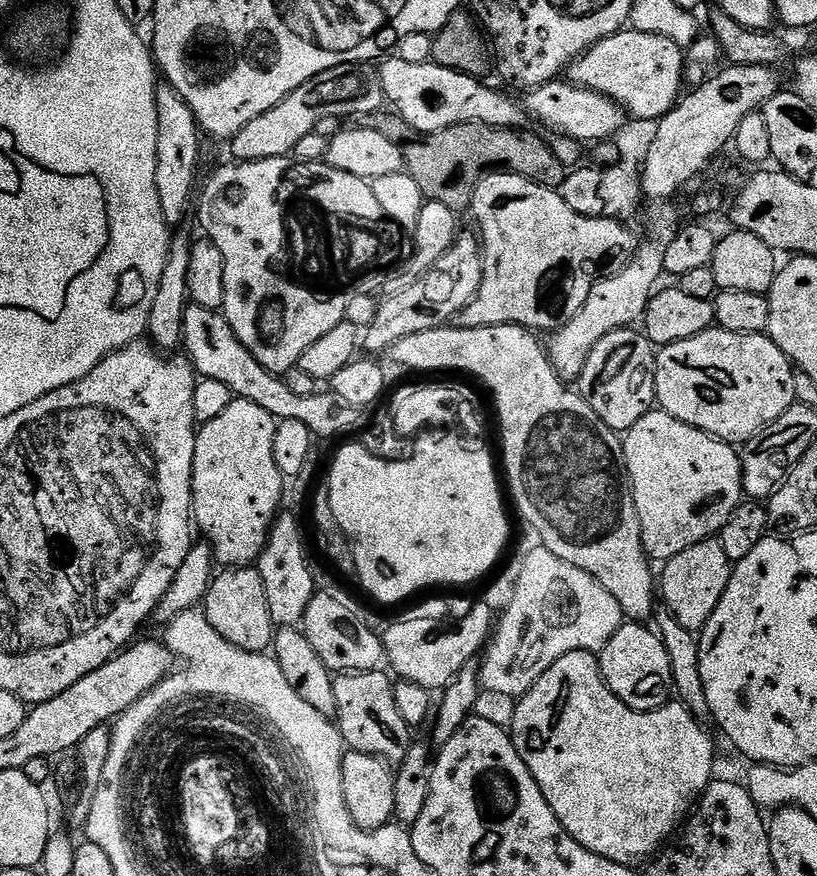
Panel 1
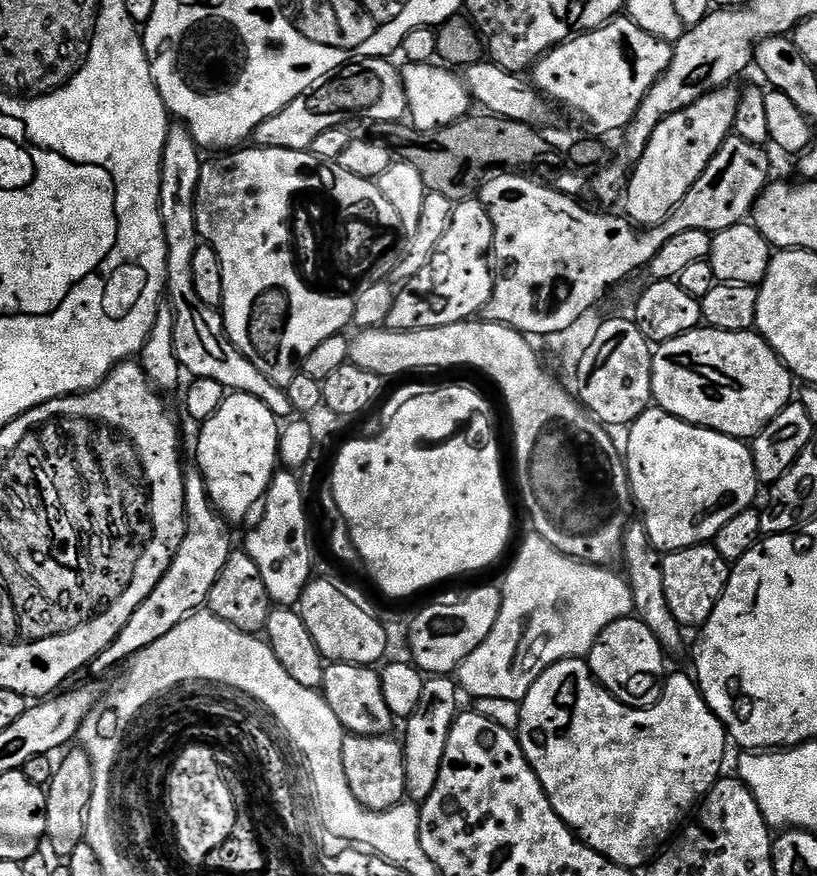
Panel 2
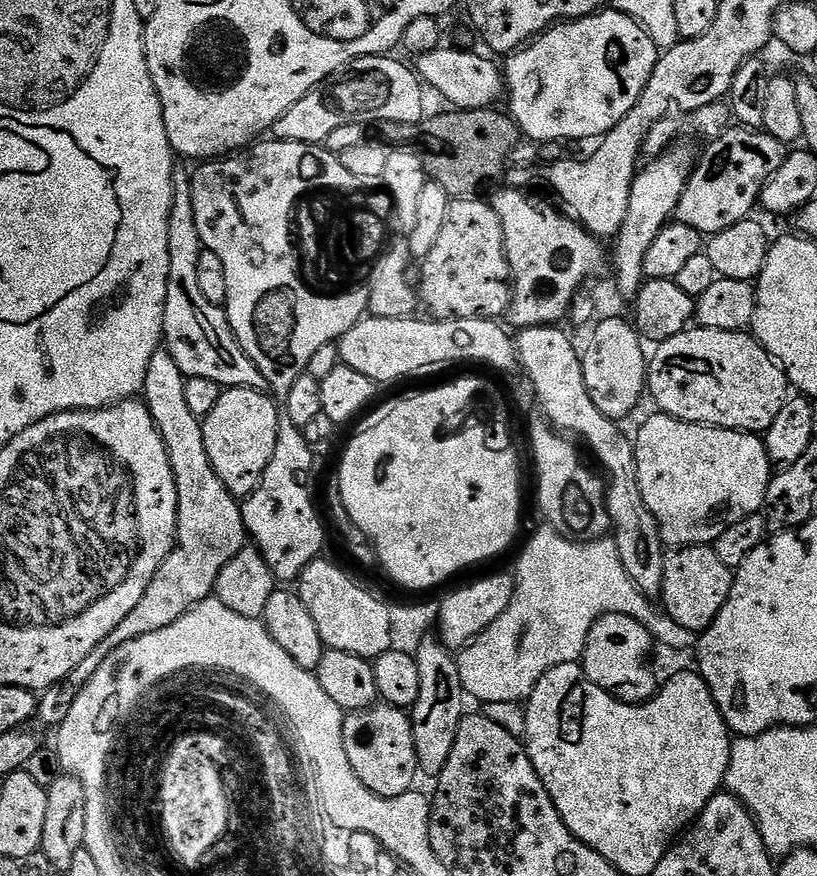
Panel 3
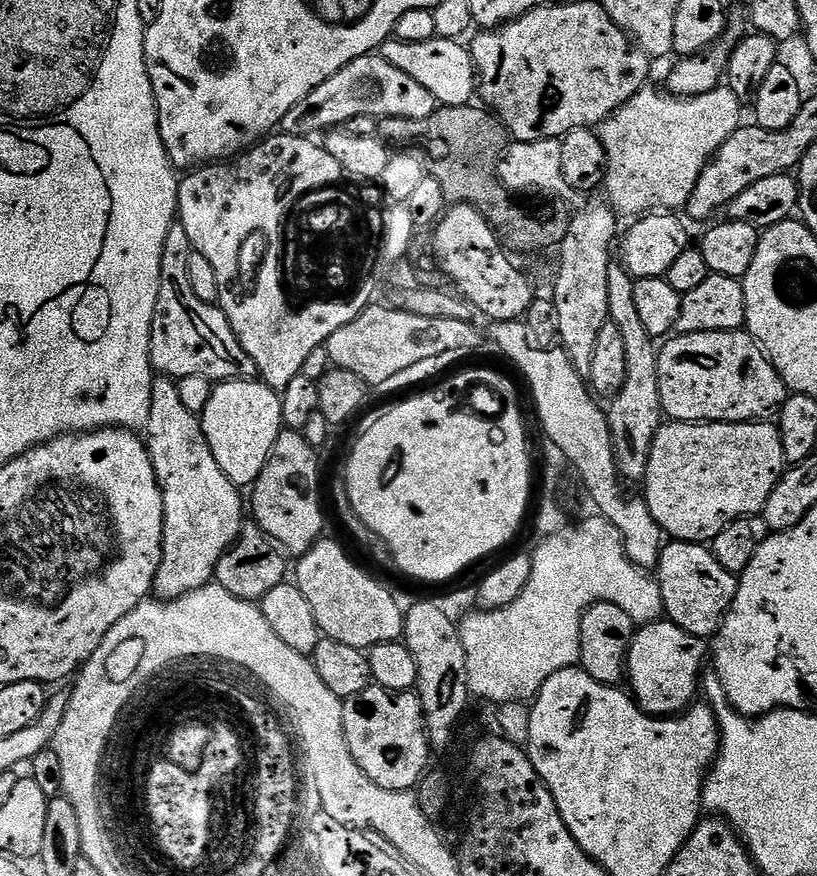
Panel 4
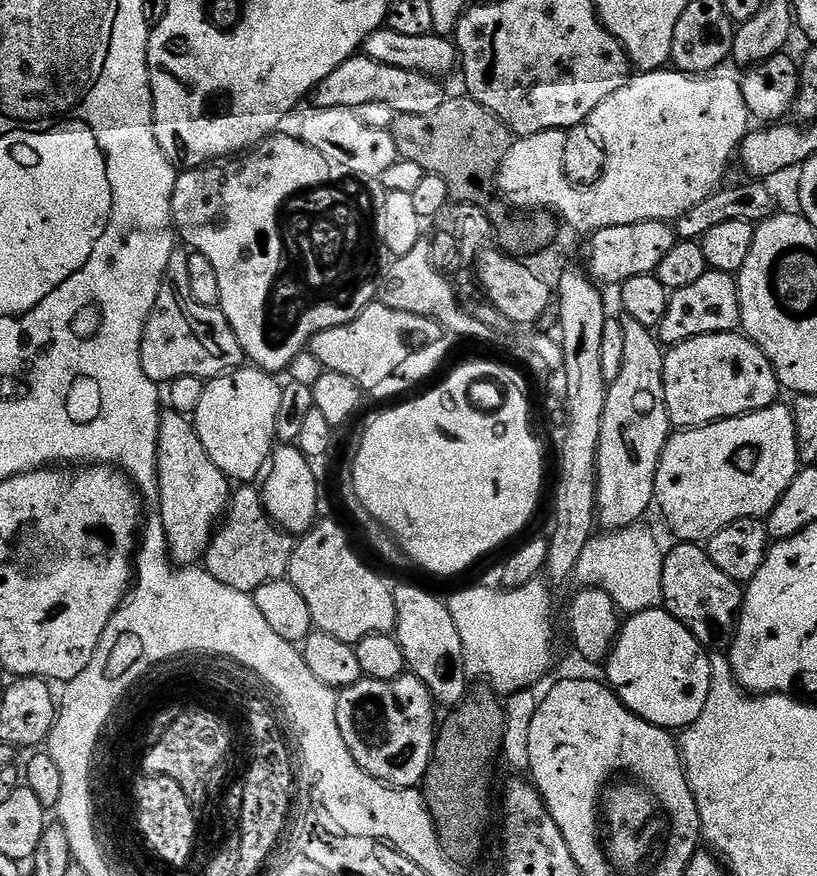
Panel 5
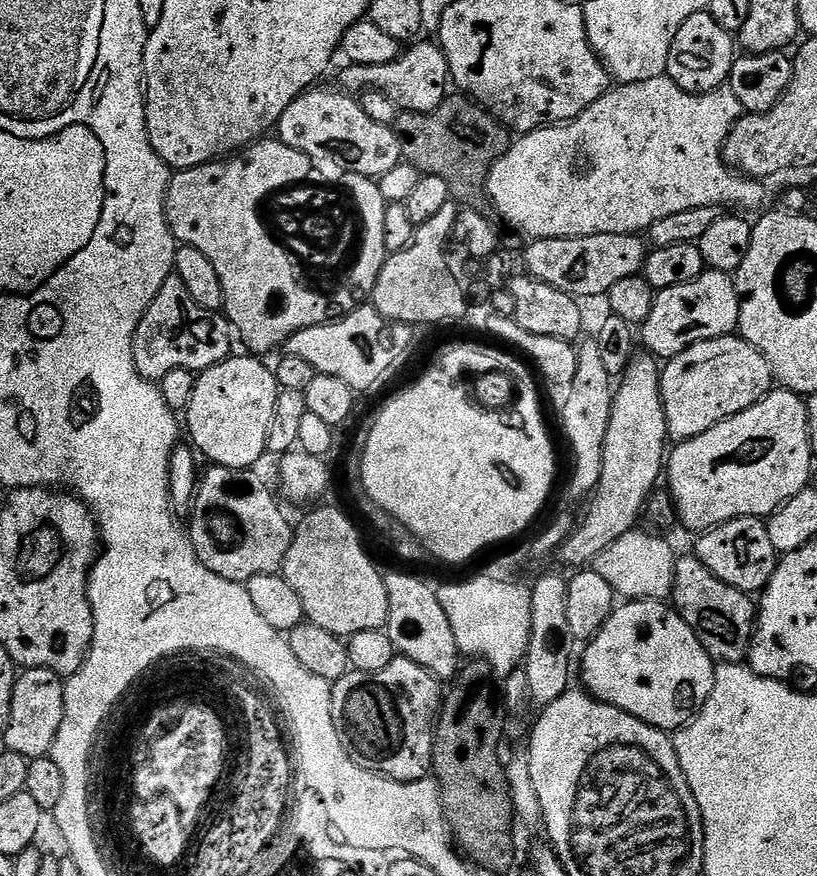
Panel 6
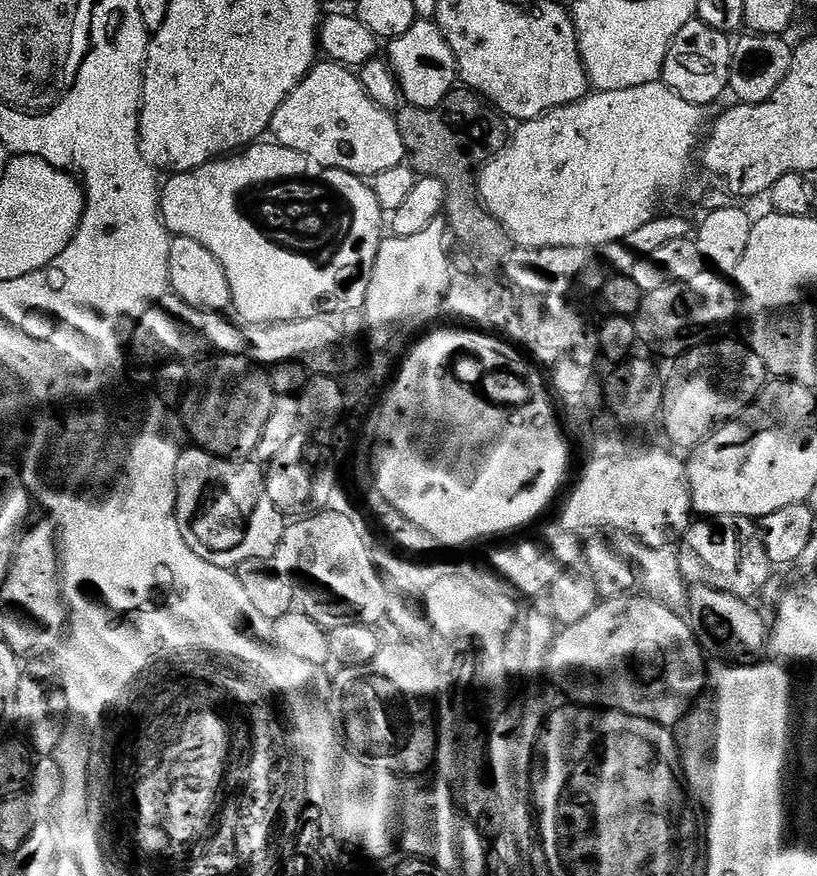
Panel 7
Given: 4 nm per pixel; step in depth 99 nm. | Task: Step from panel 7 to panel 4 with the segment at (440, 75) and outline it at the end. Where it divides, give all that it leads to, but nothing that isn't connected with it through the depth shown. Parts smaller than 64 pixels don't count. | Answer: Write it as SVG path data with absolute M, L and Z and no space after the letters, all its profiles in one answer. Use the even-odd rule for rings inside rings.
M369 54L360 56L354 62L342 66L342 70L338 70L338 74L326 78L326 82L322 82L322 86L310 90L310 94L306 94L306 98L302 98L302 102L298 102L298 106L291 108L286 114L286 118L282 118L278 128L285 136L307 136L312 138L317 135L315 132L324 134L329 130L347 126L350 118L396 116L397 121L424 120L431 112L435 112L437 107L434 94L430 94L430 90L426 90L426 86L418 86L418 82L414 82L414 78L410 78L406 74L402 74L402 70L390 66L390 62L386 62L379 54Z

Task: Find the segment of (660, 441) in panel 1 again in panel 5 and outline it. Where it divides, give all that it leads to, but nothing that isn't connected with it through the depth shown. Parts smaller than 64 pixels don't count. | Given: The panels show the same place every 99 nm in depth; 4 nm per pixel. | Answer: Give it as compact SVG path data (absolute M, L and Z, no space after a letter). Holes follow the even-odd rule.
M777 402L769 408L749 412L747 416L731 416L728 420L716 420L712 424L703 424L700 428L685 428L673 431L662 450L662 458L658 462L654 504L657 509L660 507L660 512L664 515L669 530L676 535L675 539L677 541L700 544L711 540L714 534L718 534L723 528L733 524L735 520L754 520L768 517L774 510L774 506L778 506L782 494L786 494L790 482L794 482L794 478L799 474L801 467L800 455L798 454L798 438L794 430L794 414L787 403Z

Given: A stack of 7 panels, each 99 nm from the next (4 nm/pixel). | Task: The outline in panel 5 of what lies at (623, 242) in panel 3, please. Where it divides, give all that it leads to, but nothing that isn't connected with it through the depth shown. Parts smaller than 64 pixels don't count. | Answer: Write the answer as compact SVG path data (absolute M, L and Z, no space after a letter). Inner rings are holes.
M624 316L620 320L622 326L622 370L618 378L608 385L606 394L606 410L602 410L602 430L598 438L598 454L596 455L596 522L604 532L620 532L623 528L630 528L641 523L640 520L648 512L648 507L653 507L656 498L656 475L658 474L658 462L662 458L662 450L666 446L669 436L674 431L672 419L668 416L666 406L666 390L664 389L664 358L665 349L662 347L657 333L653 329L642 326L642 322L634 322L634 318Z

